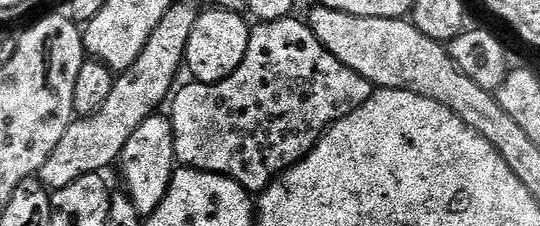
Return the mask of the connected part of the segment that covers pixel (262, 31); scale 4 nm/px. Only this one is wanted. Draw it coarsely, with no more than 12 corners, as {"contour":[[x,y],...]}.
{"contour":[[310,23],[174,93],[182,167],[262,194],[372,84]]}

